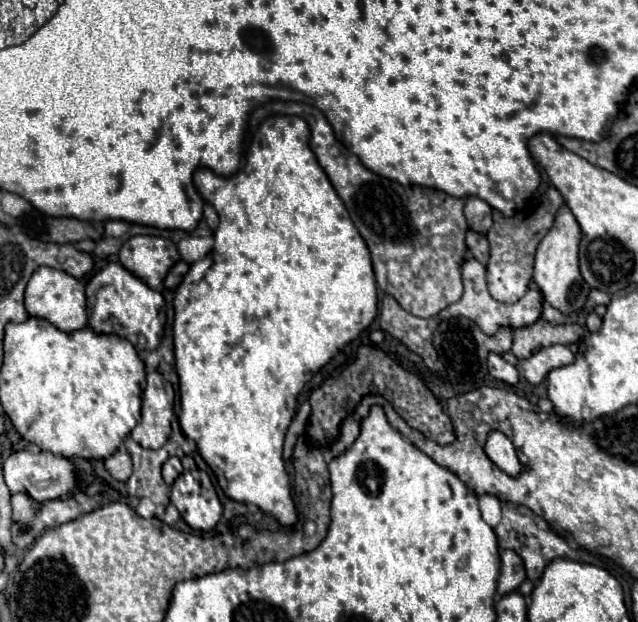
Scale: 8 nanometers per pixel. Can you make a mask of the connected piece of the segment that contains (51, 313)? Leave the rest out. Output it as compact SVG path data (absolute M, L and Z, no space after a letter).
M40 267L34 271L32 279L26 285L26 311L34 317L46 319L48 323L56 325L62 331L74 331L86 327L88 317L86 317L84 285L64 271L52 267Z

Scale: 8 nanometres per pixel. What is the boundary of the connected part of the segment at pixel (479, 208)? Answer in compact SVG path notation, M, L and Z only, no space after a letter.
M466 197L466 207L464 207L464 217L468 221L468 227L472 231L478 231L482 235L488 233L488 229L492 227L492 207L478 199L478 197Z

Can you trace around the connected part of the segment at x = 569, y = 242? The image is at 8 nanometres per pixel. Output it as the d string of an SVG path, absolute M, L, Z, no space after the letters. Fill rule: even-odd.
M562 205L556 211L552 229L540 241L540 245L536 249L536 257L534 257L536 285L544 293L544 299L548 303L552 303L556 309L560 309L562 313L580 311L584 307L586 295L590 291L588 283L582 281L582 275L578 269L578 243L580 243L580 225L576 223L576 217L572 215L572 211L566 205ZM578 281L580 281L580 303L578 303L578 297L574 297L574 295L578 295Z

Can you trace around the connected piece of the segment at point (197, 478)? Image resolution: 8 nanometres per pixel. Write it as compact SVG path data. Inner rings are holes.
M203 470L182 473L172 485L170 501L178 507L182 519L198 531L214 529L222 517L222 503Z

